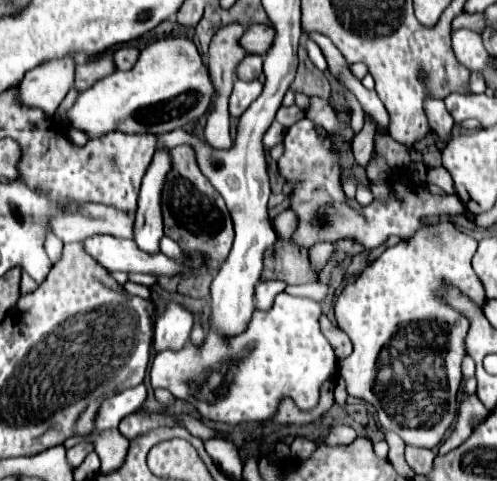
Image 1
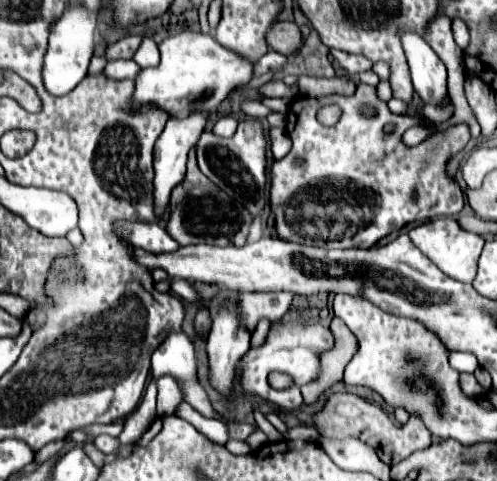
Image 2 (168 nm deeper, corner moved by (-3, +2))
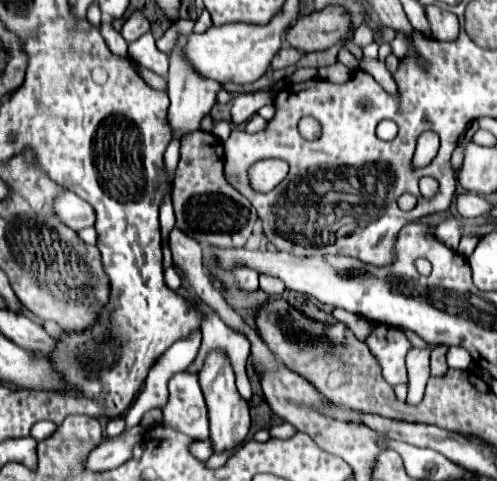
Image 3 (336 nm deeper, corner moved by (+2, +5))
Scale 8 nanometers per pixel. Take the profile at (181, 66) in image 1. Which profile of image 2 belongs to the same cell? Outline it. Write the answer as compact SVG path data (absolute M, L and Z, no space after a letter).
M183 31L165 39L161 45L161 63L141 69L135 79L135 103L155 103L171 117L187 117L193 111L215 111L217 105L239 85L253 77L253 63L231 49L219 45L207 33Z

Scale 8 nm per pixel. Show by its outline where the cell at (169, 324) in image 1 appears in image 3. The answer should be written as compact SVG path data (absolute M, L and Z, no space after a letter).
M182 370L176 372L170 380L168 380L168 390L170 390L170 400L168 406L162 410L164 412L164 422L172 422L172 426L176 426L176 430L184 430L184 434L196 438L196 440L208 440L210 430L208 430L208 408L198 384L198 376Z

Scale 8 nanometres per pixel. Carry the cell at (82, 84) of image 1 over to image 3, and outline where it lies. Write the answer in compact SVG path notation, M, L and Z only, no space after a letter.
M134 12L134 14L126 20L126 24L122 26L120 34L122 34L122 38L130 44L130 42L138 40L138 38L140 38L144 32L148 32L148 30L150 30L148 20L146 20L140 12Z

